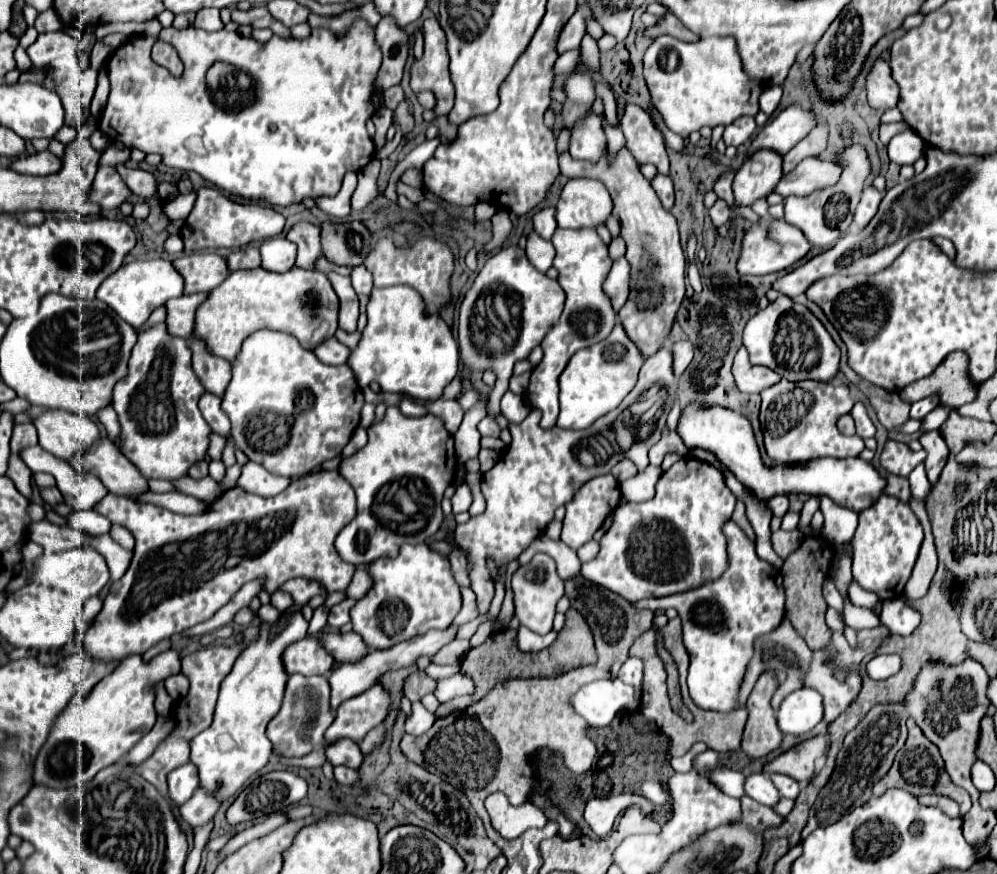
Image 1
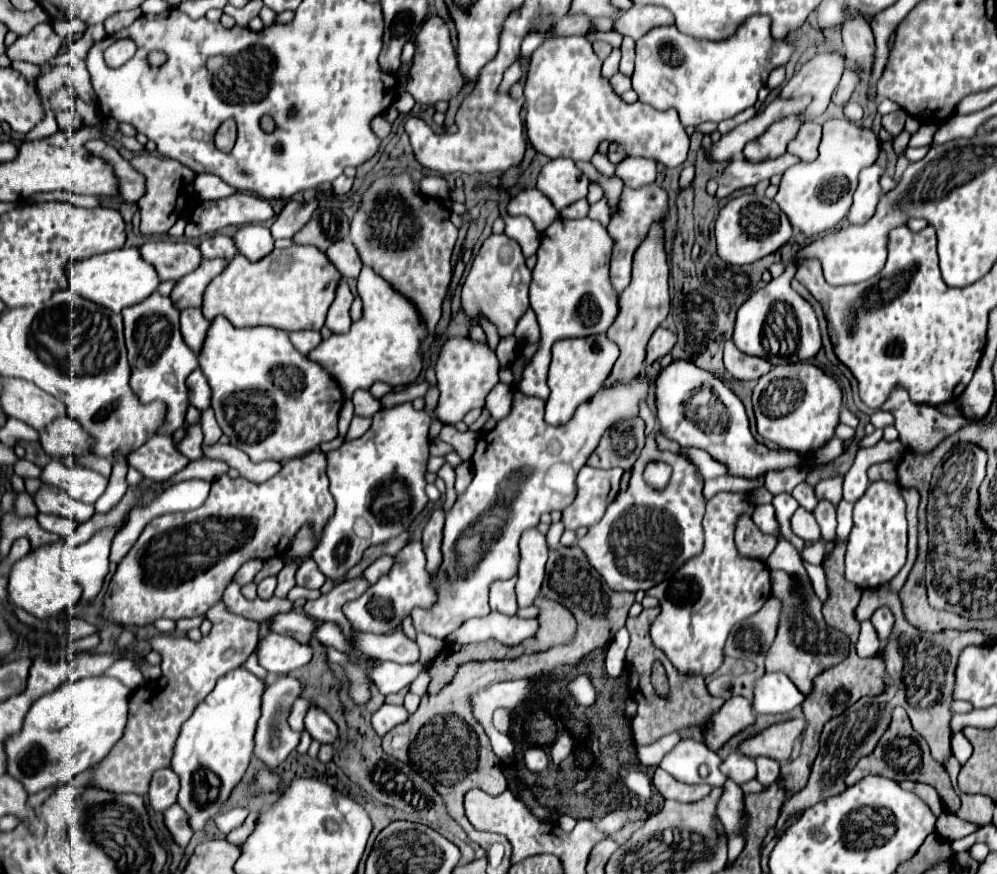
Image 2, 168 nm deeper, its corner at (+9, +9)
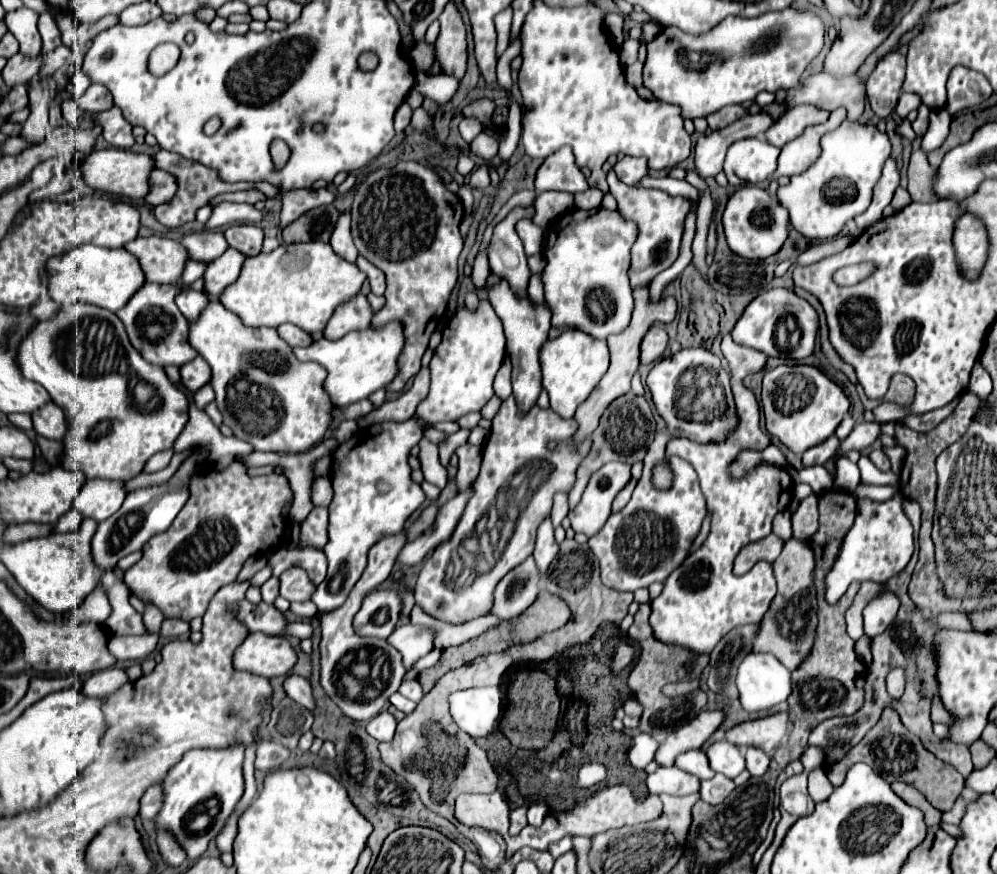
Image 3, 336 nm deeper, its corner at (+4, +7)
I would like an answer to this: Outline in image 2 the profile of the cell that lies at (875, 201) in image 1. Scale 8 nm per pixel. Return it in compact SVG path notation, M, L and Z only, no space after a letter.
M877 164L865 168L859 174L859 186L857 186L855 196L853 196L851 212L847 216L847 220L851 224L865 224L875 214L875 208L877 208L879 198L881 198L879 178L883 174L885 174L885 168L881 168Z

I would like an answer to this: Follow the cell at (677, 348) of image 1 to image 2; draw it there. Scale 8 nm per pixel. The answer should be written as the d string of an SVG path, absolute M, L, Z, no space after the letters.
M657 328L647 344L647 362L653 364L659 358L663 358L667 352L671 352L671 348L675 346L677 336L673 332L669 332L667 328Z

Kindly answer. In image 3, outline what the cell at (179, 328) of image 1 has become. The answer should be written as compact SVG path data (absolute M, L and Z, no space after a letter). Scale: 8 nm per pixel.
M228 248L220 258L212 260L204 272L204 294L218 296L228 284L236 282L246 256L234 248Z

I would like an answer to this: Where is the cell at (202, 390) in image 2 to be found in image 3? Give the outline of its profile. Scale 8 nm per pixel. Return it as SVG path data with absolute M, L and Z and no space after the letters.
M196 358L188 364L184 364L180 368L180 374L182 374L182 384L190 390L190 392L198 392L202 386L206 386L210 382L210 370L208 370L208 364L204 362L204 358Z

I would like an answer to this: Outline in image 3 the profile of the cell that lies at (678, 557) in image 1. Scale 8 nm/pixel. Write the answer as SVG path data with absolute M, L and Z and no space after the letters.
M658 432L644 458L642 478L638 480L630 502L620 510L612 512L604 528L588 540L590 550L600 562L602 582L614 590L638 590L648 588L654 582L664 582L690 554L692 542L700 532L706 516L706 502L698 486L694 468L678 458L670 456L670 468L674 472L674 484L668 492L660 492L650 484L652 466L666 458L666 444L670 436Z

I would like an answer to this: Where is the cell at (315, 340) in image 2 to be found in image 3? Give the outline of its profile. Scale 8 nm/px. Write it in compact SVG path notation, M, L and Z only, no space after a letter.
M284 324L284 326L278 326L276 328L278 330L278 334L294 348L294 346L310 346L314 340L312 340L312 336L308 334L308 332L304 332L304 330L300 330L298 326L292 326L292 324Z

